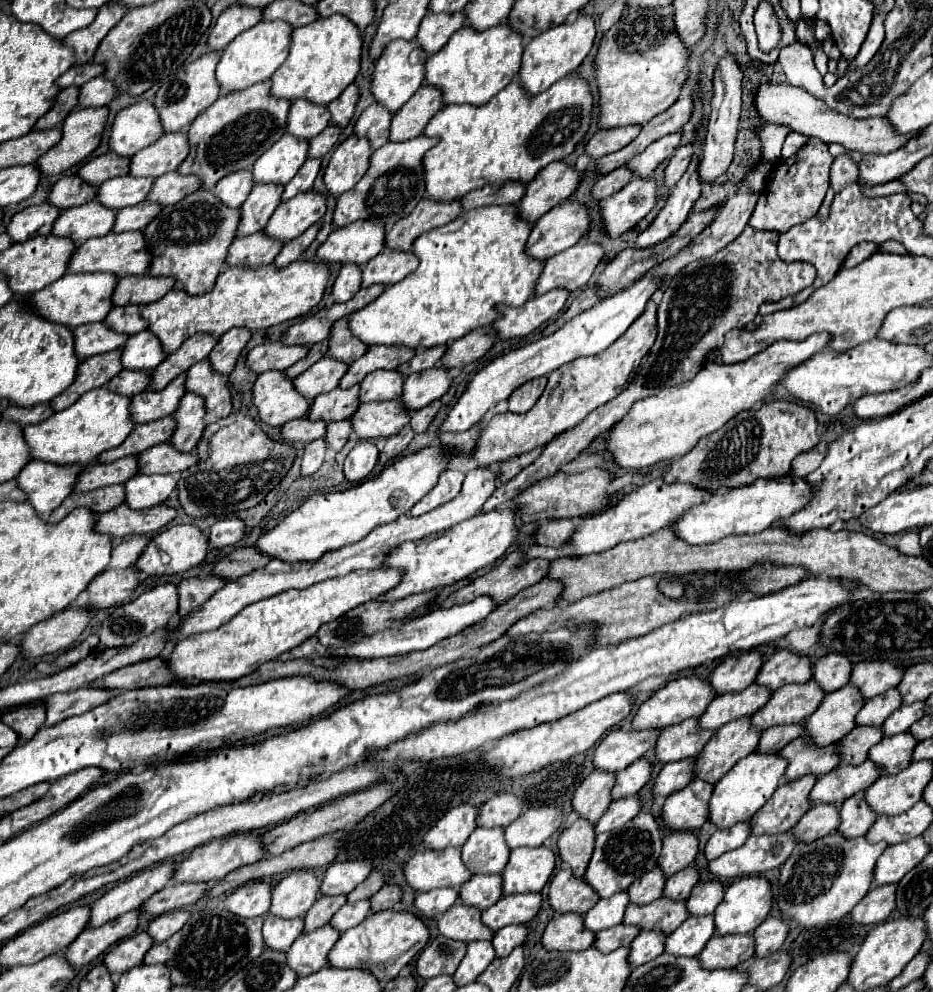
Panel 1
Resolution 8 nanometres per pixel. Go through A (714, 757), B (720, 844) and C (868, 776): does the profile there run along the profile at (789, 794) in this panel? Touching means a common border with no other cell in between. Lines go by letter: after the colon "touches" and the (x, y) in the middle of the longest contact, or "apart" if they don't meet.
A: apart
B: touches (750, 827)
C: touches (811, 789)

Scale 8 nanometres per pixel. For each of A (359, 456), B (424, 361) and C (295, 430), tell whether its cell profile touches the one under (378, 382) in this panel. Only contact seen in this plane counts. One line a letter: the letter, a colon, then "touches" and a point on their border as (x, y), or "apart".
A: apart
B: touches (400, 372)
C: apart

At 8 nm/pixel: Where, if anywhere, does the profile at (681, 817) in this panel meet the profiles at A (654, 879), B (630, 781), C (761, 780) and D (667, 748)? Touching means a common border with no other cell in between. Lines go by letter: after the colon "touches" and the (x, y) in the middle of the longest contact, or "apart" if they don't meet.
A: apart
B: apart
C: touches (709, 804)
D: apart

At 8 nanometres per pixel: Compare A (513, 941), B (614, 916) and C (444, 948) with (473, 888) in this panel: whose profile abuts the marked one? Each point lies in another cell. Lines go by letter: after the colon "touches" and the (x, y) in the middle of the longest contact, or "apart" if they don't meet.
A: apart
B: apart
C: apart

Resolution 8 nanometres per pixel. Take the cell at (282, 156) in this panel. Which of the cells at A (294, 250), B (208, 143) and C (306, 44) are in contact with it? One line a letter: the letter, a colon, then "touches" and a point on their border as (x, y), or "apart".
A: apart
B: touches (267, 149)
C: apart

